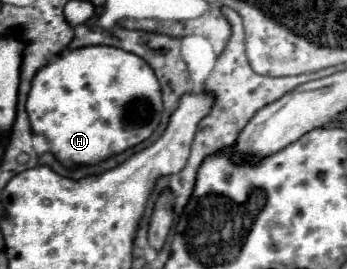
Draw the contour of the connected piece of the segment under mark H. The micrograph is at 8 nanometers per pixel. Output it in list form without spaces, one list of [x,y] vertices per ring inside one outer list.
[[[84,46],[78,50],[64,50],[58,58],[54,58],[54,62],[48,62],[42,70],[38,70],[28,92],[26,112],[32,132],[42,134],[50,142],[54,158],[62,166],[76,170],[80,166],[92,166],[108,160],[148,140],[160,124],[164,102],[158,78],[144,58],[114,46]]]

